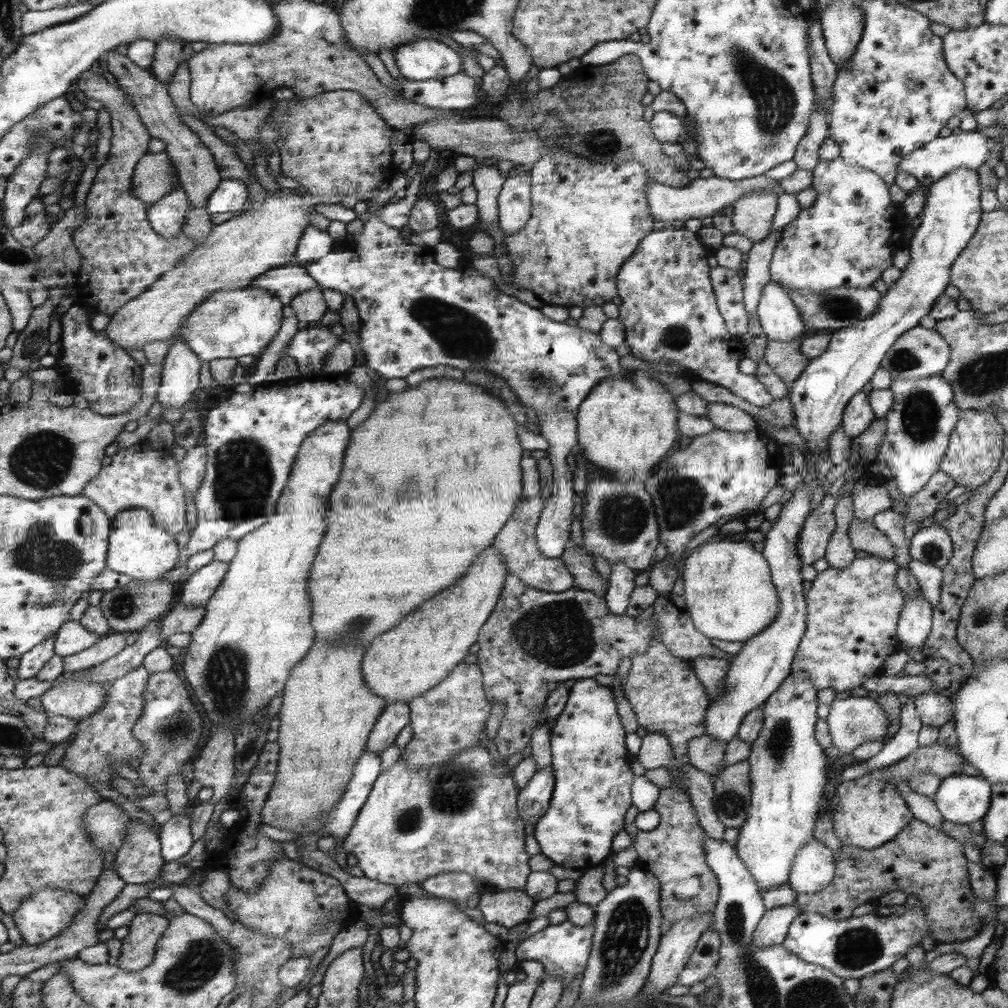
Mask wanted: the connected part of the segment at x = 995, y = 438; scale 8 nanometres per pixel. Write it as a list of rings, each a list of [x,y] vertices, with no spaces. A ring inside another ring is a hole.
[[[967,409],[961,414],[949,438],[949,447],[944,454],[939,471],[950,476],[957,485],[972,491],[983,484],[993,474],[1003,448],[1003,427],[990,412]]]

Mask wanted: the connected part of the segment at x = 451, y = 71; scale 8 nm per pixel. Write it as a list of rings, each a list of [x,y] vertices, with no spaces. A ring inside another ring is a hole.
[[[413,40],[392,50],[395,66],[409,81],[445,79],[460,72],[459,53],[439,40]]]

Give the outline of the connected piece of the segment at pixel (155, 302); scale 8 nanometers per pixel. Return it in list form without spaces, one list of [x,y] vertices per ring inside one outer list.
[[[286,190],[268,196],[266,204],[214,225],[206,243],[187,254],[174,269],[151,285],[142,296],[131,300],[111,318],[104,331],[115,345],[129,350],[145,349],[157,341],[171,342],[187,319],[217,291],[250,286],[259,275],[291,264],[296,258],[303,231],[309,226],[309,212],[319,203],[310,194]]]

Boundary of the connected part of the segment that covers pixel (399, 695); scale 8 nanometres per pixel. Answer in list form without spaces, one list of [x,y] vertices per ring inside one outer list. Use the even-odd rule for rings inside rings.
[[[487,548],[479,560],[475,560],[475,568],[459,580],[459,588],[447,588],[447,592],[441,592],[435,596],[435,600],[427,600],[419,612],[413,616],[407,616],[399,628],[393,628],[391,632],[385,632],[383,636],[375,638],[375,644],[369,644],[362,662],[362,671],[367,688],[386,703],[402,700],[409,702],[435,687],[442,682],[450,671],[462,662],[467,656],[469,646],[477,641],[478,632],[482,624],[489,618],[491,611],[494,610],[495,603],[498,600],[499,593],[502,590],[503,579],[507,574],[507,566],[503,565],[501,555],[492,548]]]

